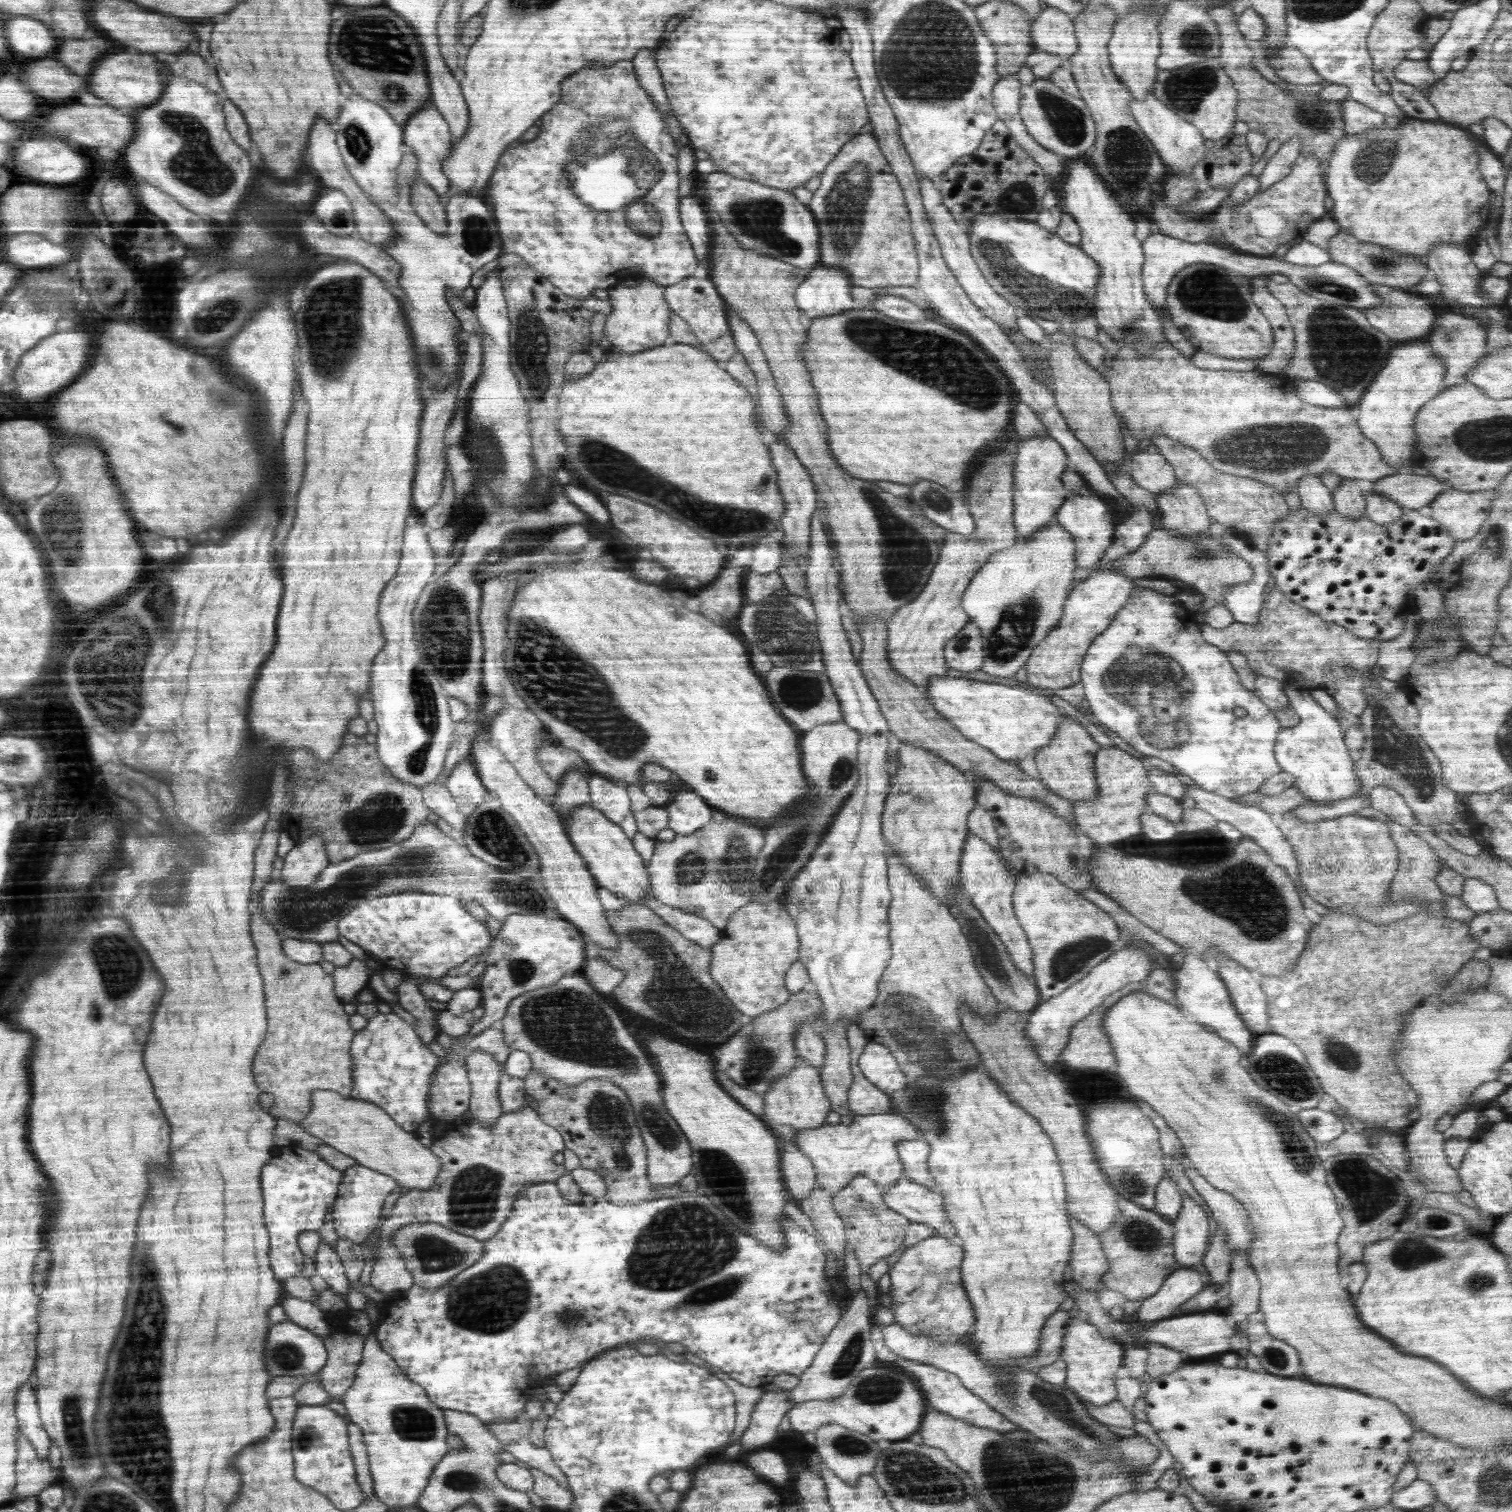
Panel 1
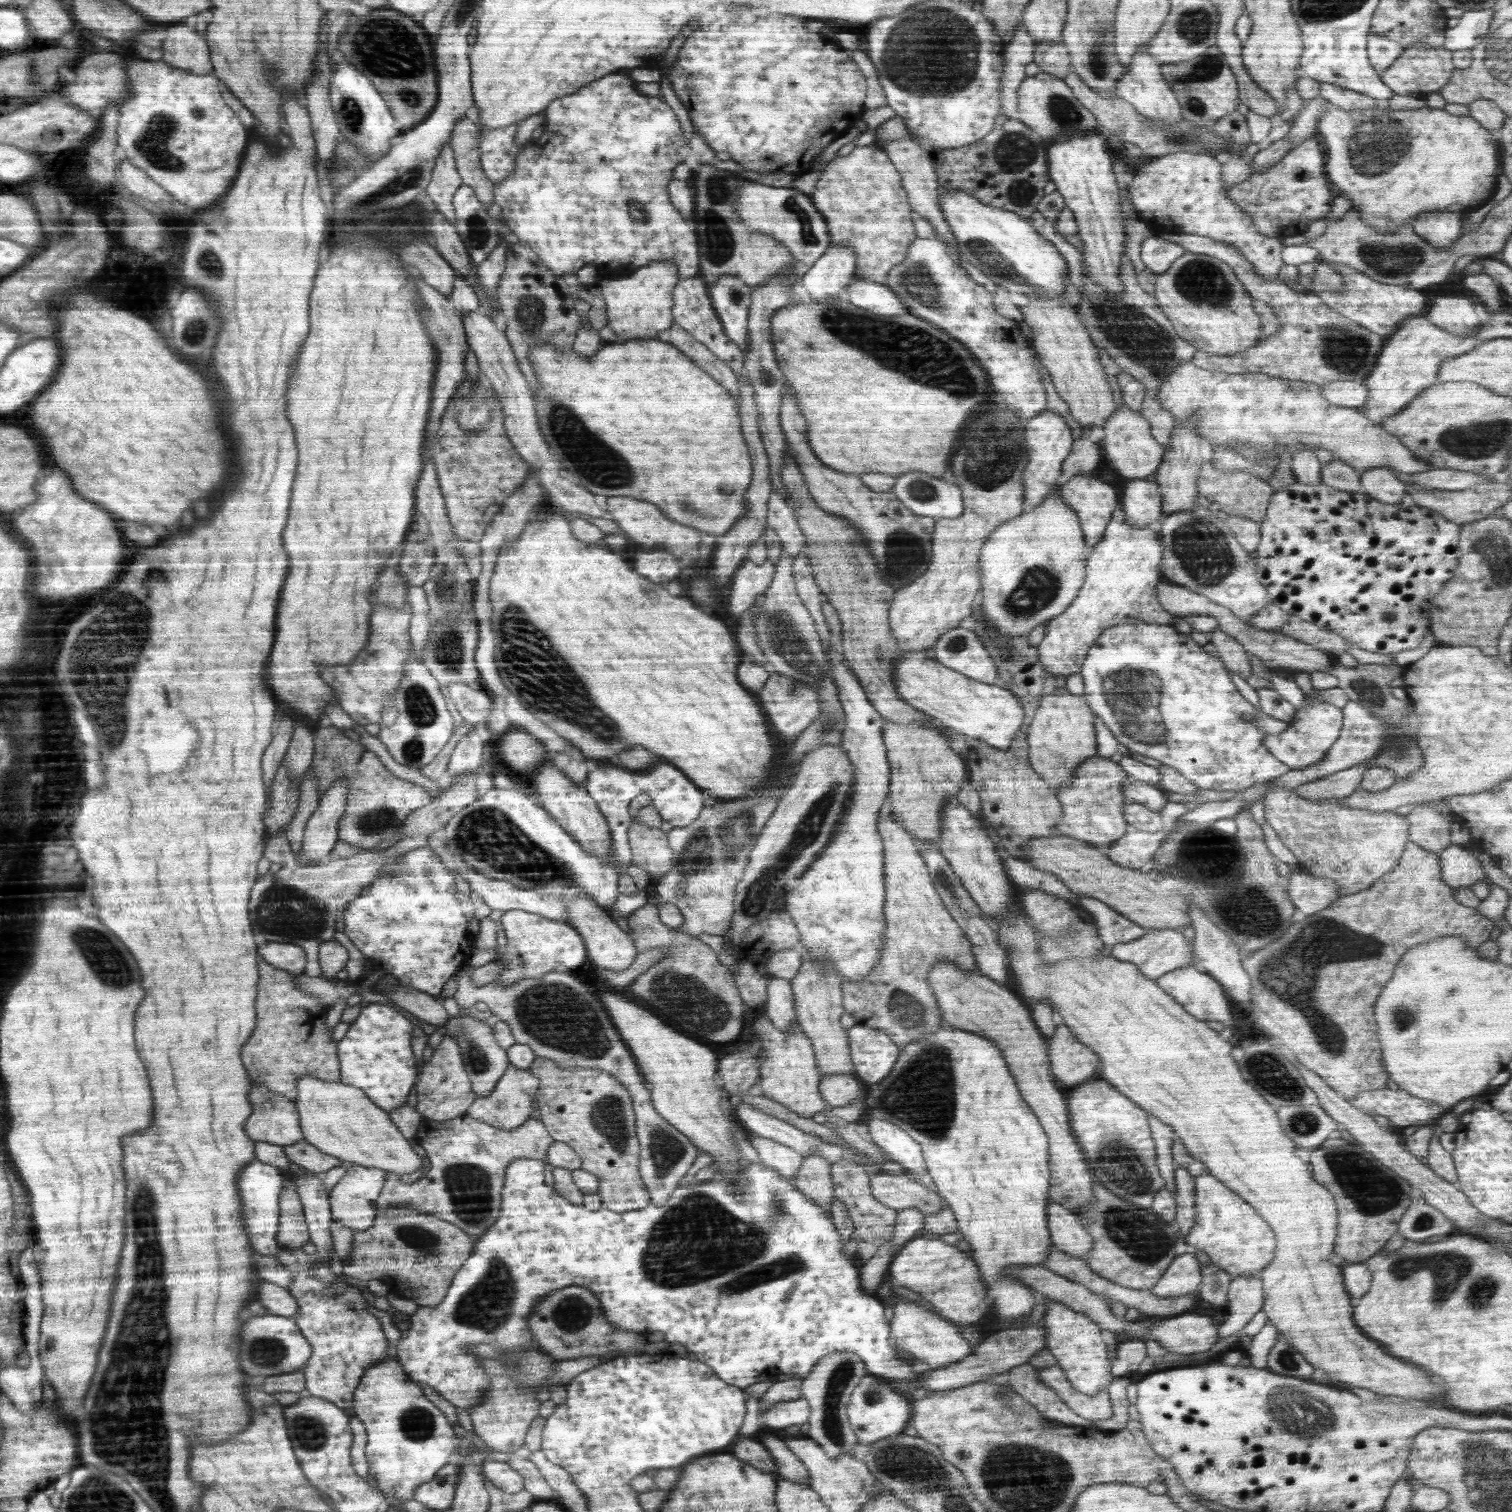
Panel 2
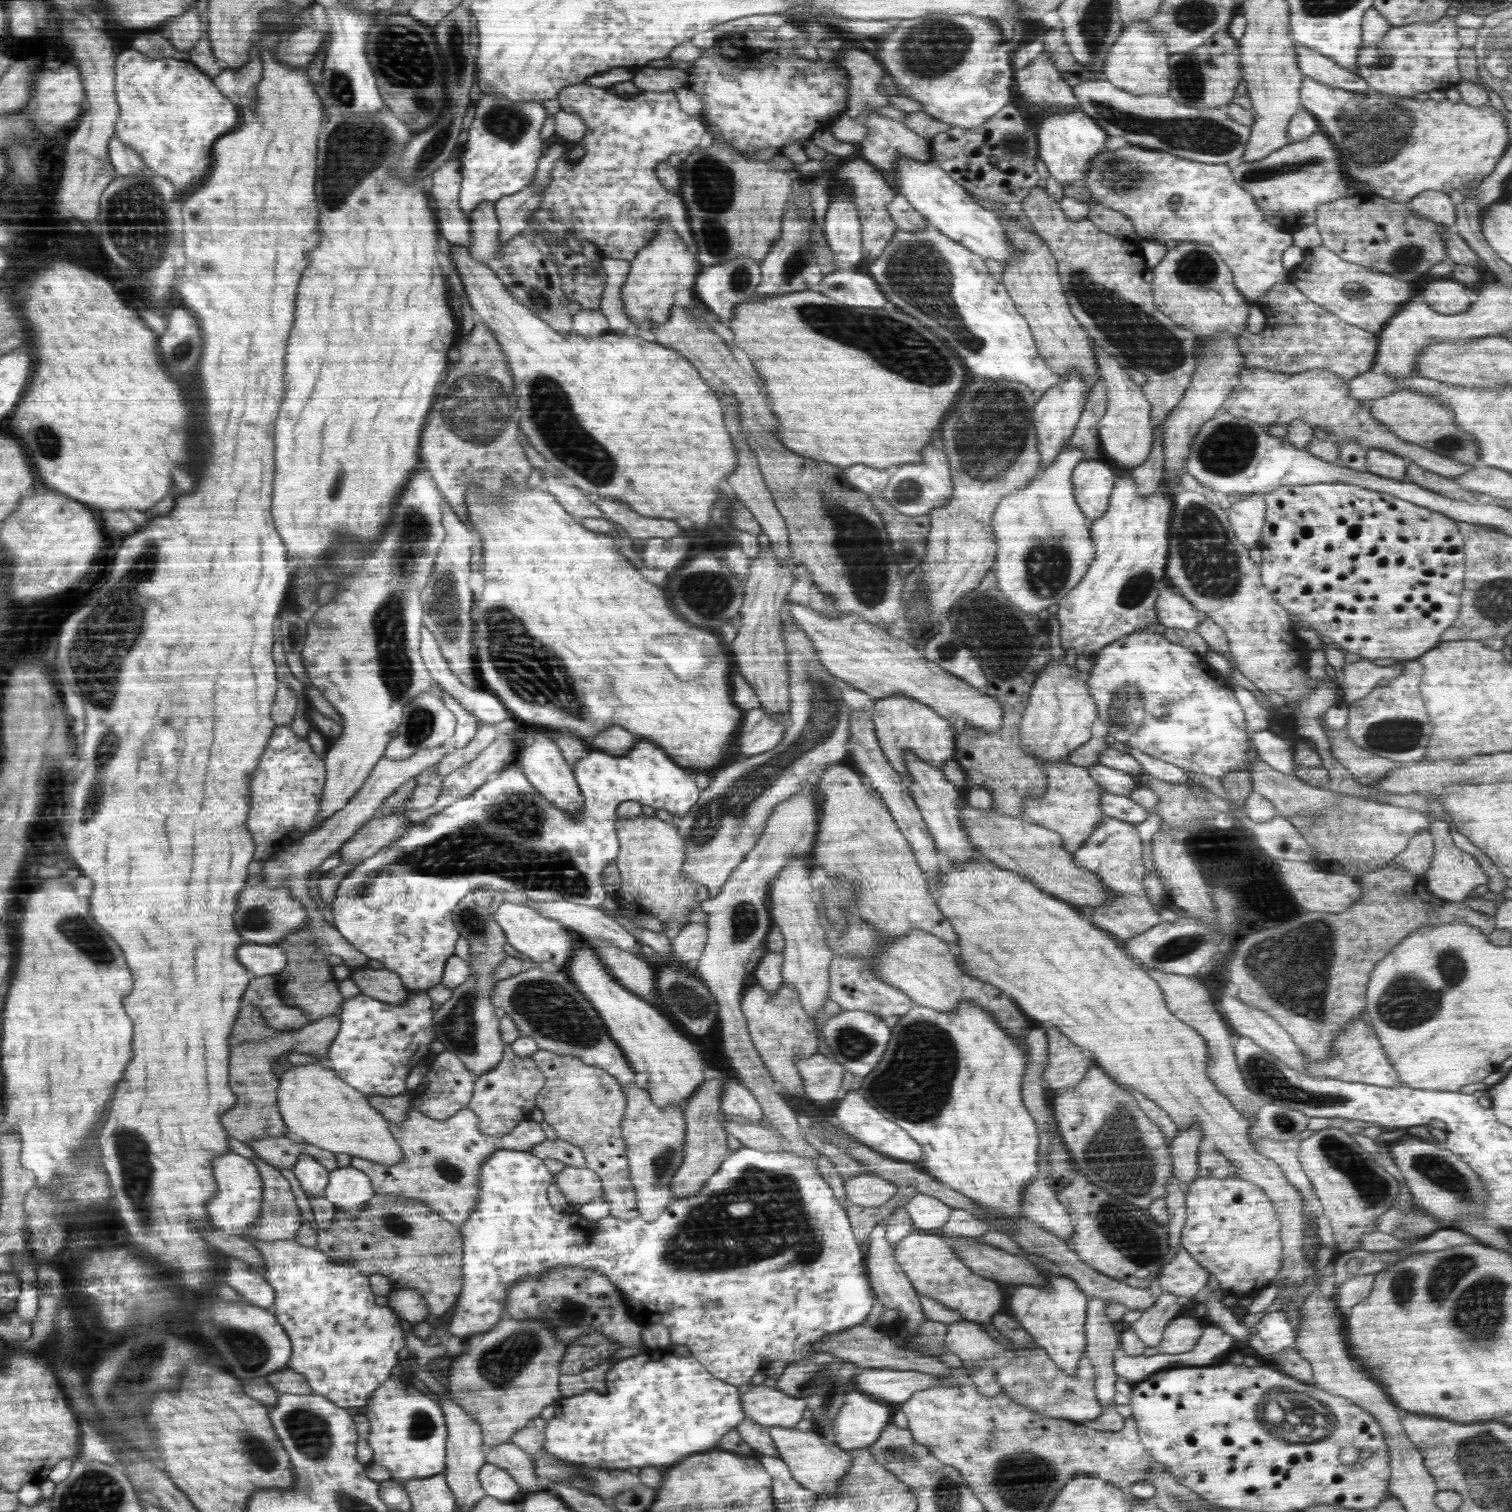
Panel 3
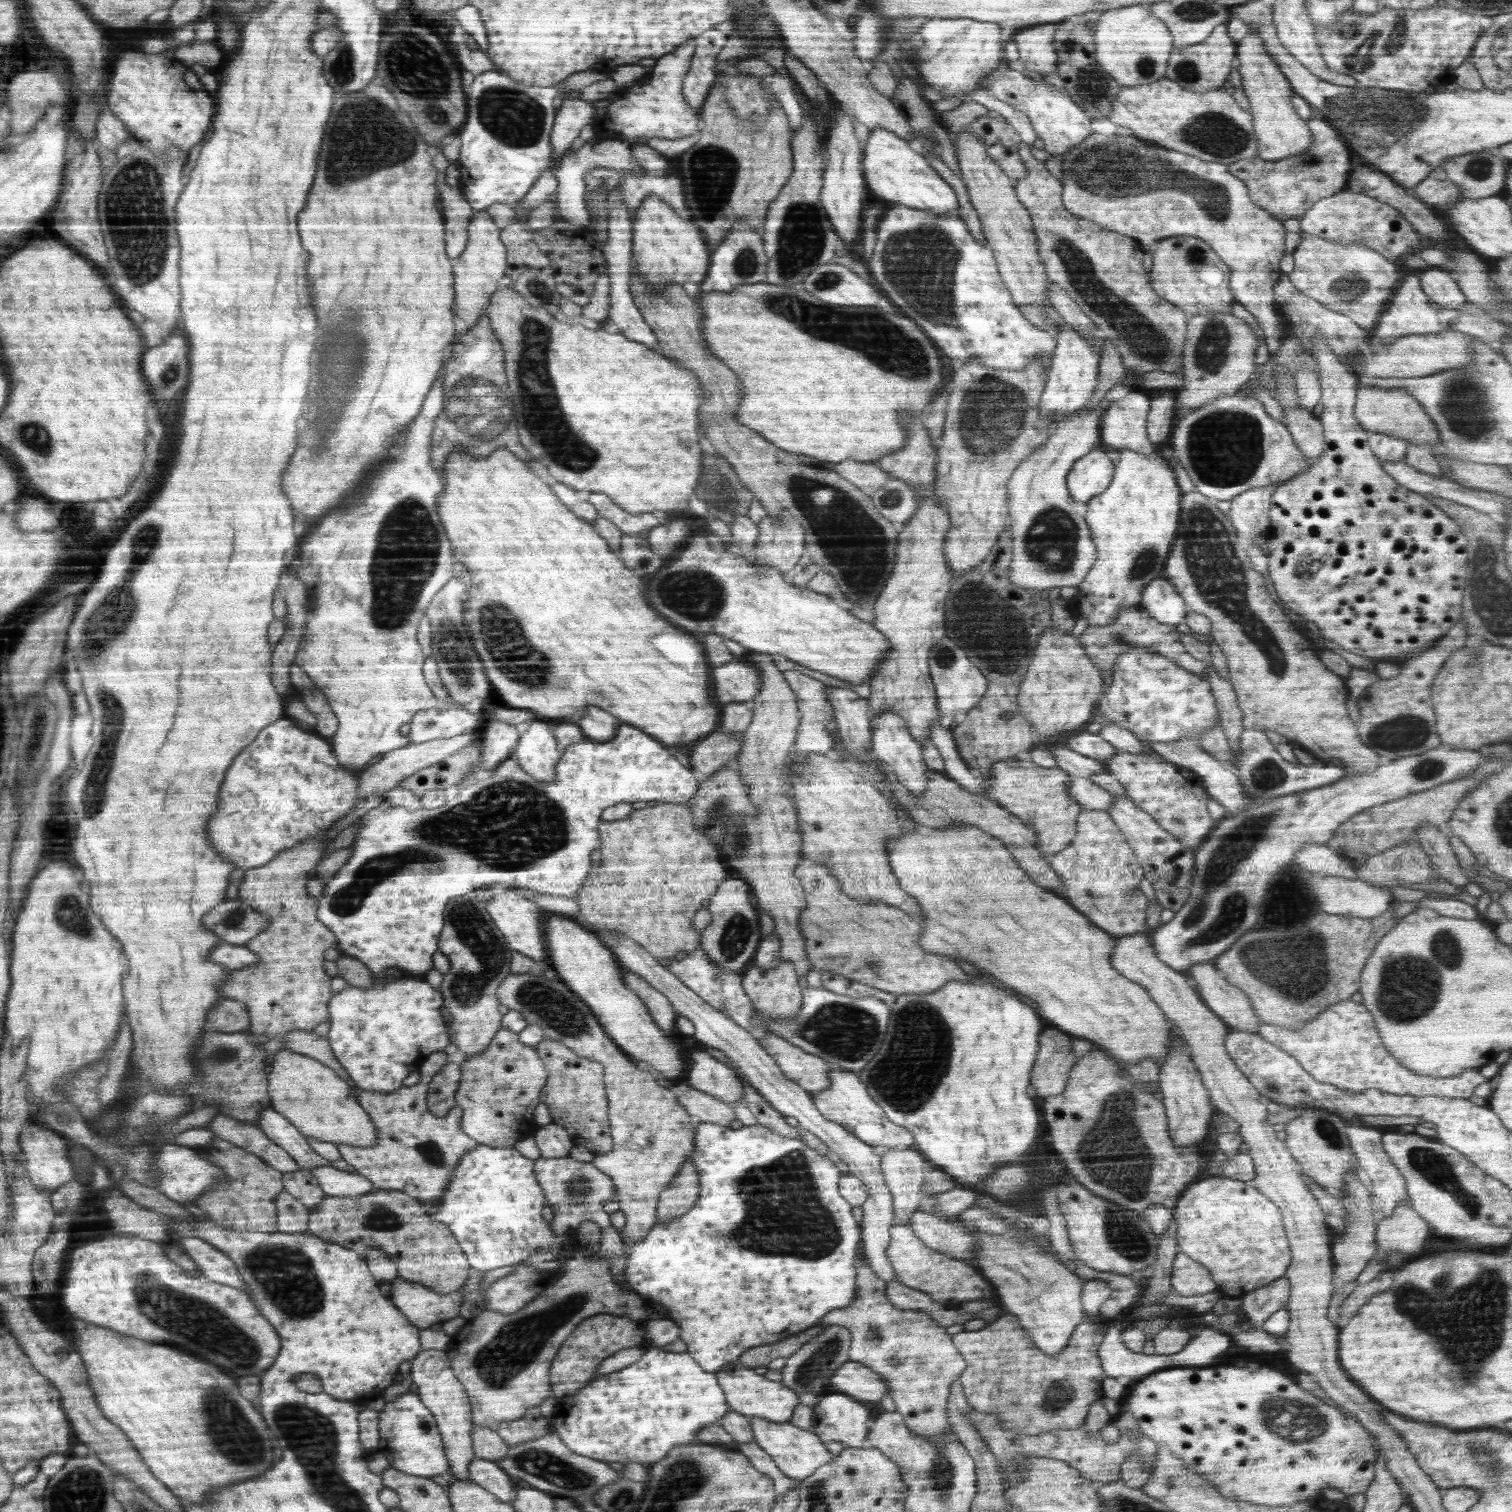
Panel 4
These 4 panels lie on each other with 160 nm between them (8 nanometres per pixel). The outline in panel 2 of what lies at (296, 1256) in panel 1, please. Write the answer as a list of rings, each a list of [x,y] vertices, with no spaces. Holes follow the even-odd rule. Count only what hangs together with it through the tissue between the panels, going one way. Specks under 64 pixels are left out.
[[[254,1160],[252,1164],[248,1164],[241,1170],[240,1174],[240,1193],[244,1199],[245,1206],[245,1226],[248,1226],[250,1242],[254,1246],[253,1250],[260,1254],[274,1257],[277,1260],[278,1248],[282,1248],[280,1242],[277,1242],[276,1236],[278,1228],[280,1228],[280,1196],[284,1194],[286,1187],[298,1189],[300,1178],[306,1173],[312,1173],[305,1170],[300,1163],[291,1162],[288,1170],[274,1167],[274,1165],[262,1163],[259,1160]]]

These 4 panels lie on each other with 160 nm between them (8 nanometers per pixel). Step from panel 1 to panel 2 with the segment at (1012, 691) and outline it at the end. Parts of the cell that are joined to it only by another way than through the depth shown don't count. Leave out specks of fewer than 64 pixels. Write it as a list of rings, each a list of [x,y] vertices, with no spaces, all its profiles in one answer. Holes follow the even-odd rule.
[[[900,652],[897,664],[893,666],[896,674],[897,690],[901,698],[910,706],[937,718],[940,722],[974,741],[987,742],[991,747],[1006,750],[1017,740],[1025,716],[1025,707],[1018,695],[999,687],[997,684],[980,682],[965,674],[944,666],[935,659],[928,659],[924,653]]]

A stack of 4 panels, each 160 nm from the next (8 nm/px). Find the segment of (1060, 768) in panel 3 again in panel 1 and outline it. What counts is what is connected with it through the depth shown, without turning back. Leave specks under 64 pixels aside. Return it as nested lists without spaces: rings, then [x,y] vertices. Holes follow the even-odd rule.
[[[1102,747],[1095,754],[1095,773],[1097,778],[1098,792],[1094,800],[1073,801],[1073,822],[1081,834],[1091,838],[1099,846],[1119,845],[1124,839],[1136,834],[1142,835],[1141,814],[1148,812],[1146,797],[1152,792],[1149,778],[1147,777],[1148,766],[1140,759],[1133,757],[1126,751],[1113,747]]]

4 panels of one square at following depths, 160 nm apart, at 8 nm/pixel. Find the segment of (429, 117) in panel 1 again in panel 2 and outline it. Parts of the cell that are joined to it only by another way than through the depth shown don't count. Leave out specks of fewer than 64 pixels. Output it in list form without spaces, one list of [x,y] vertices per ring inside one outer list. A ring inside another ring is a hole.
[[[445,144],[438,155],[430,182],[425,188],[426,194],[432,198],[436,209],[445,215],[450,223],[456,224],[456,208],[453,206],[455,193],[464,184],[457,170],[456,155],[453,147]]]

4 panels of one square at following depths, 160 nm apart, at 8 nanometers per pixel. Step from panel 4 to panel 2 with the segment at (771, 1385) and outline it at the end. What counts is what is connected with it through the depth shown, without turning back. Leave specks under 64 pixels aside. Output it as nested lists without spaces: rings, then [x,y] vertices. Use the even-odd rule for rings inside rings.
[[[800,1397],[797,1401],[782,1401],[762,1414],[766,1429],[782,1430],[790,1426],[802,1426],[809,1421],[811,1408],[808,1400]]]

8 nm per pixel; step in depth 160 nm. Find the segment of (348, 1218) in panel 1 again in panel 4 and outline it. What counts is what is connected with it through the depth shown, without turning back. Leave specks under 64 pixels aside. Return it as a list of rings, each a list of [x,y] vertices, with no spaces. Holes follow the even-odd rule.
[[[330,1164],[315,1166],[311,1173],[328,1196],[358,1198],[375,1189],[373,1182],[358,1172],[341,1171]]]

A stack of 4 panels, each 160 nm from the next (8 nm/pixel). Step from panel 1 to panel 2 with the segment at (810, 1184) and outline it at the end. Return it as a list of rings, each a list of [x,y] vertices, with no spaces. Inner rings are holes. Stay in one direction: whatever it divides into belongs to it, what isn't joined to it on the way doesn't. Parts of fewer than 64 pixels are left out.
[[[756,1133],[748,1140],[758,1152],[762,1164],[777,1170],[787,1181],[794,1180],[803,1159],[797,1150]]]

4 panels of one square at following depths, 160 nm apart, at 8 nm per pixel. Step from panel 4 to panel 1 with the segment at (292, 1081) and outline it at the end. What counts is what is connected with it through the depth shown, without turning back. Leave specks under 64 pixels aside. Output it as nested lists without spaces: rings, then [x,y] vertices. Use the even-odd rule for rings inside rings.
[[[317,1090],[312,1096],[312,1101],[312,1112],[299,1122],[308,1134],[319,1138],[323,1144],[335,1148],[338,1152],[351,1156],[358,1165],[391,1176],[402,1187],[432,1189],[436,1178],[444,1168],[441,1159],[433,1153],[432,1149],[428,1150],[426,1146],[418,1144],[418,1140],[412,1136],[412,1133],[404,1132],[402,1127],[396,1124],[396,1121],[381,1107],[362,1099],[342,1096],[331,1090]]]

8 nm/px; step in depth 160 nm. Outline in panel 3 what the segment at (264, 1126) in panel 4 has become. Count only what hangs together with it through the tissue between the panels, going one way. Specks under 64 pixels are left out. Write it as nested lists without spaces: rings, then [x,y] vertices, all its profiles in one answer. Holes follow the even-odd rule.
[[[302,1153],[294,1165],[293,1172],[308,1200],[313,1196],[323,1196],[329,1184],[329,1170],[326,1170],[325,1166],[309,1154]]]

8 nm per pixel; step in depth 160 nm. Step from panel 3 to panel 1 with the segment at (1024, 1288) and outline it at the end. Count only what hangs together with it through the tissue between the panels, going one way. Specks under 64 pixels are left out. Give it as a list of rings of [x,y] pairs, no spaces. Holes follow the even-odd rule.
[[[1072,1317],[1064,1327],[1059,1358],[1067,1366],[1065,1383],[1068,1388],[1075,1391],[1082,1402],[1104,1406],[1117,1399],[1115,1382],[1118,1379],[1117,1370],[1122,1366],[1125,1347],[1121,1347],[1121,1342],[1101,1337],[1097,1329],[1079,1317]]]

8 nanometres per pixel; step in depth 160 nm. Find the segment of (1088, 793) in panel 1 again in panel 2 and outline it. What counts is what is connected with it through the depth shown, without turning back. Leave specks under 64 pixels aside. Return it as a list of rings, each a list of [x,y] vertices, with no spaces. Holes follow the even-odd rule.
[[[1065,687],[1044,693],[1028,729],[1029,762],[1053,790],[1065,785],[1073,770],[1086,759],[1097,756],[1094,711],[1084,696],[1073,695]]]

